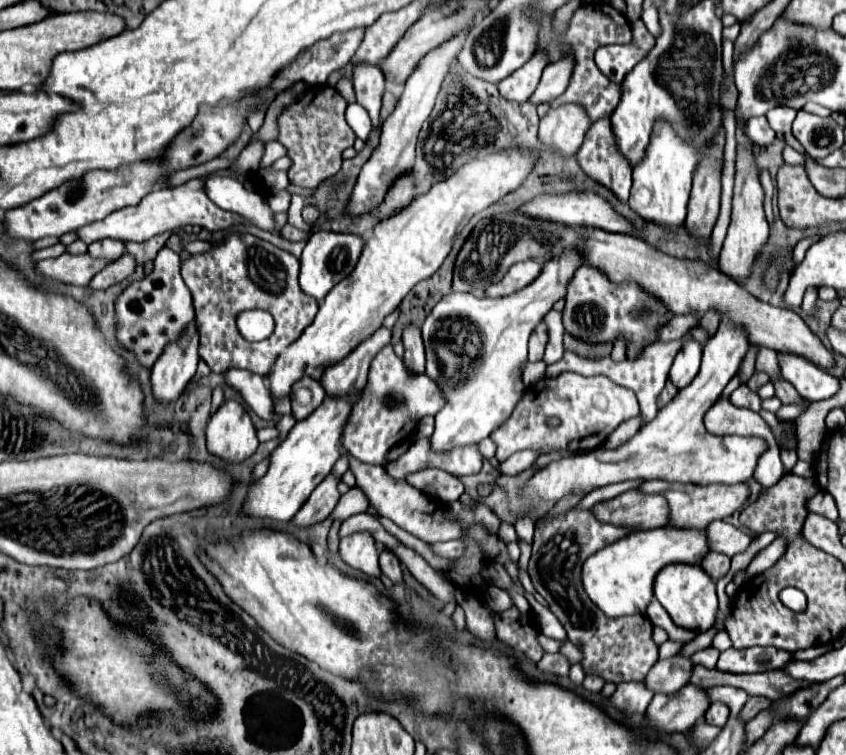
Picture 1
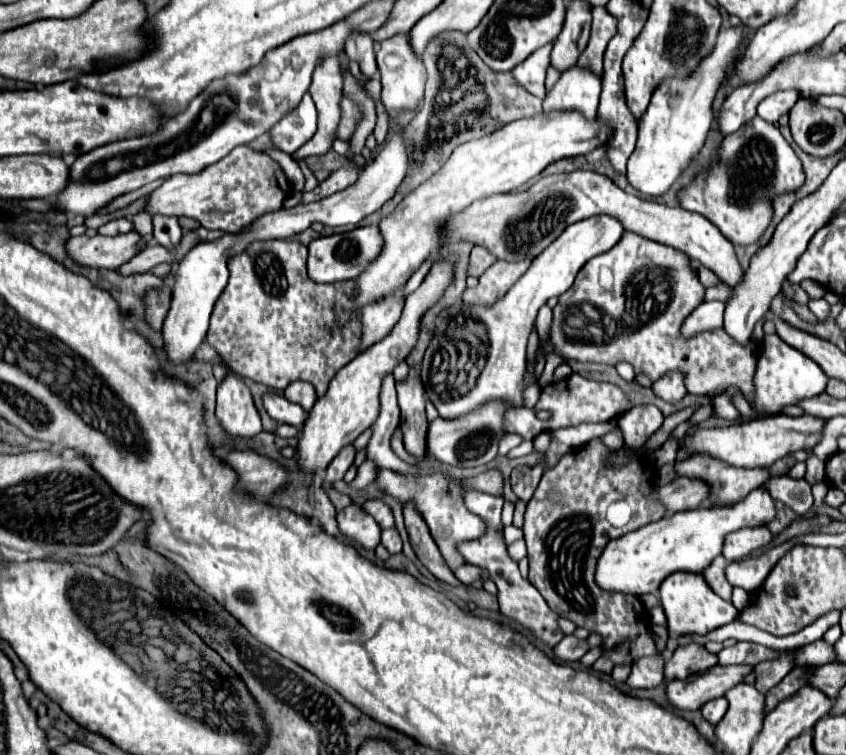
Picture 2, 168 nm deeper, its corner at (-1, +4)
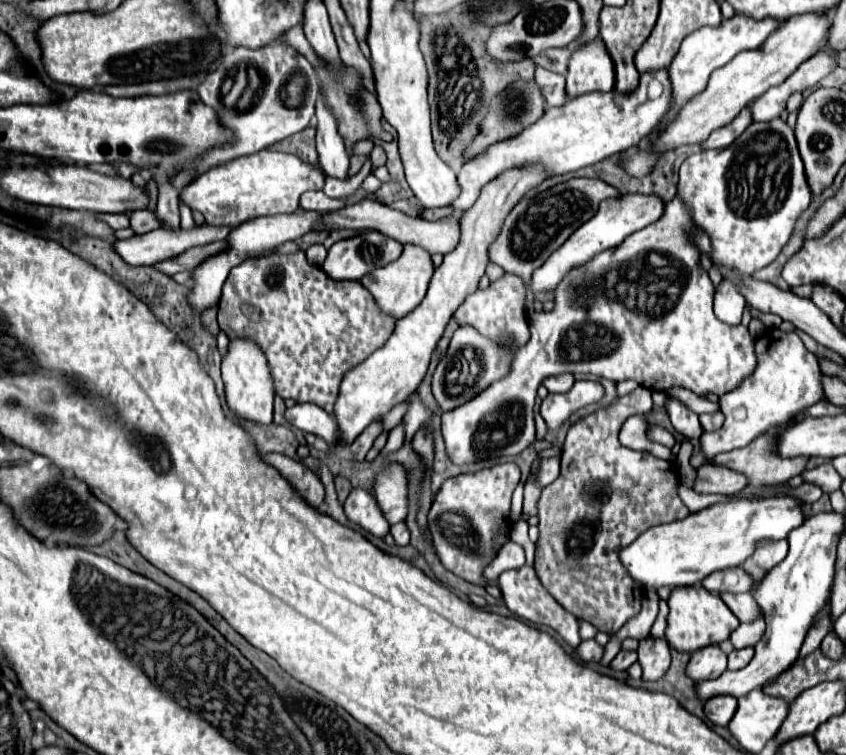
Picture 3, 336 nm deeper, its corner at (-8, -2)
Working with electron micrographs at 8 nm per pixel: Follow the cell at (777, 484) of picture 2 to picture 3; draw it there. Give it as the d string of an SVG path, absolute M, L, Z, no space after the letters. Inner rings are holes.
M683 481L679 485L679 497L681 501L687 505L687 509L693 513L693 511L699 511L699 509L705 509L707 505L713 505L717 501L729 501L729 499L735 499L735 497L725 497L725 495L699 495L695 493L693 489L685 487Z

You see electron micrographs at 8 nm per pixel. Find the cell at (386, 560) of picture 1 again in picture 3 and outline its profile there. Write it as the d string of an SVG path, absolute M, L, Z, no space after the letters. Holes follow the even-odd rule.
M403 521L391 527L391 535L395 537L397 545L409 545L409 529L407 529L407 525Z

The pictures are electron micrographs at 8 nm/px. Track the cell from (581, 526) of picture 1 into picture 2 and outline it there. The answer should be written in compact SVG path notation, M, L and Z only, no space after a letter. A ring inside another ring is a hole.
M598 439L568 451L556 467L544 471L542 481L526 507L524 515L524 539L528 545L528 561L530 561L530 583L544 595L546 603L560 617L570 619L578 627L588 629L590 633L602 635L602 655L612 659L616 665L632 665L640 657L660 655L662 651L656 647L650 633L650 615L638 597L634 595L608 595L594 581L594 567L604 549L604 545L624 533L630 533L642 525L658 521L664 517L664 507L650 499L652 489L652 469L648 463L630 463L622 469L604 467L604 459L610 455L606 447L598 443Z

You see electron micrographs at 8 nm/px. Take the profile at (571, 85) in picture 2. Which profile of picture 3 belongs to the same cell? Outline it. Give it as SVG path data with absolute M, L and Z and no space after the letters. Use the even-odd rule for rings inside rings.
M595 37L591 45L581 45L581 49L573 51L567 73L569 99L591 91L611 91L613 87L615 65L601 37Z

